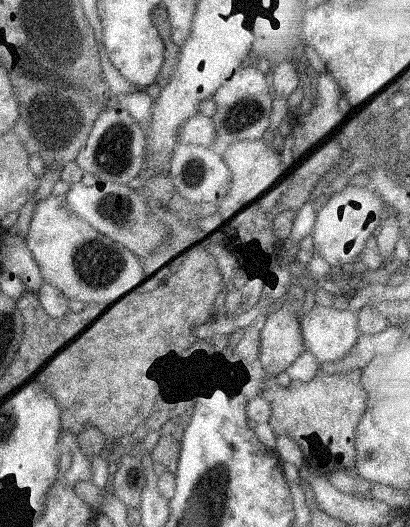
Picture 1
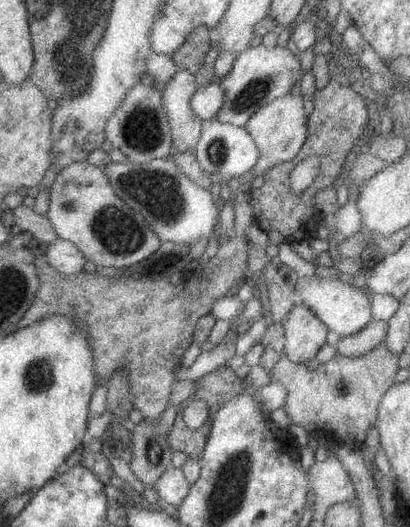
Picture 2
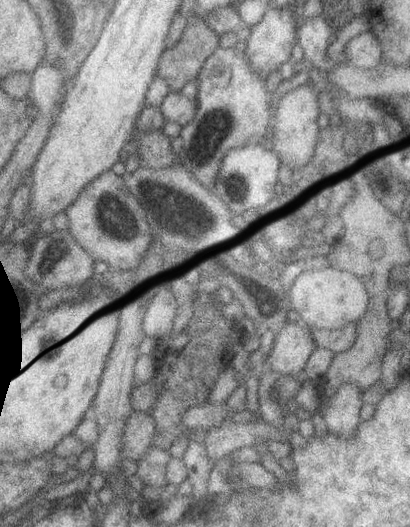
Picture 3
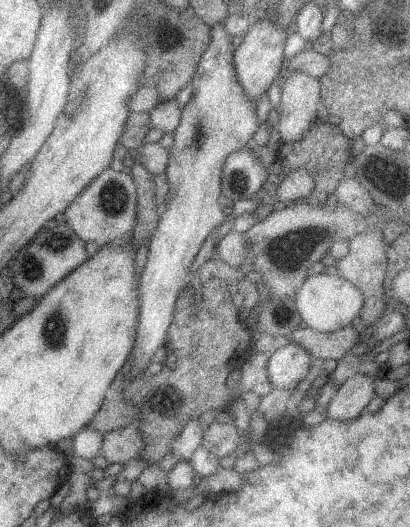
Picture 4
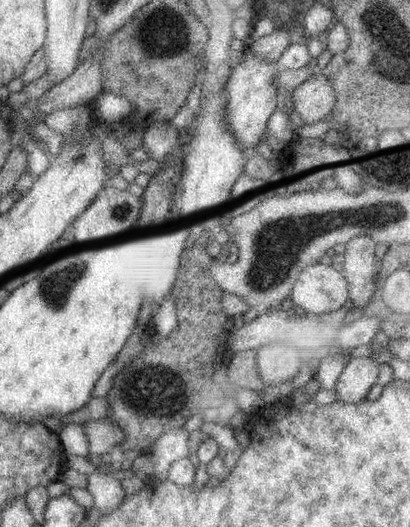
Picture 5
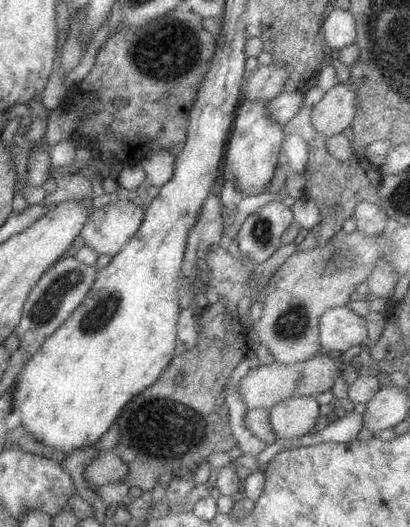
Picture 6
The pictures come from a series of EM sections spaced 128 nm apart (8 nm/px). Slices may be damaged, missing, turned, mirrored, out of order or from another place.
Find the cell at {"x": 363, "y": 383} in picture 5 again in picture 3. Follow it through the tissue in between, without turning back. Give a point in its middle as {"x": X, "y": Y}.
{"x": 343, "y": 412}

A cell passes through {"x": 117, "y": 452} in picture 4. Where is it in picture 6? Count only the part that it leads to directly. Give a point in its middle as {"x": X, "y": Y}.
{"x": 106, "y": 468}

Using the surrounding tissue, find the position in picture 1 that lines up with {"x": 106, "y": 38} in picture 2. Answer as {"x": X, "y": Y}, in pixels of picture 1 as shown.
{"x": 82, "y": 77}

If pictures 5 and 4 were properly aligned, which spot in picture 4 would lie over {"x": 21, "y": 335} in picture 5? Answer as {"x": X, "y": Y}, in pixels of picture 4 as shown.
{"x": 28, "y": 353}

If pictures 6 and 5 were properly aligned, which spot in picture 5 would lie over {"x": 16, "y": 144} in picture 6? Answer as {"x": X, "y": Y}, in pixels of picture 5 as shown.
{"x": 0, "y": 125}

